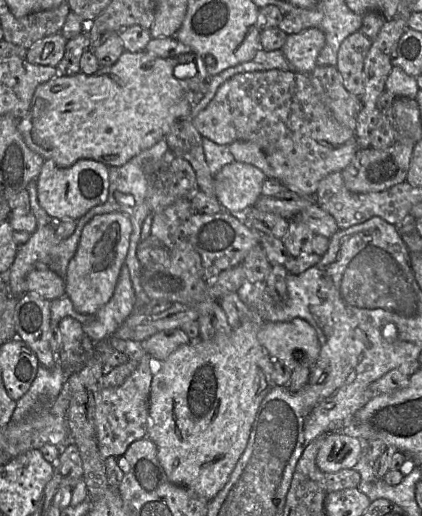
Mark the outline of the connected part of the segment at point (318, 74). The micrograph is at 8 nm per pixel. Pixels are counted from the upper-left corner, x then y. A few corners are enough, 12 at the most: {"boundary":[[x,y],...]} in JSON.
{"boundary":[[337,67],[309,76],[336,120],[355,132],[363,104],[345,89]]}

